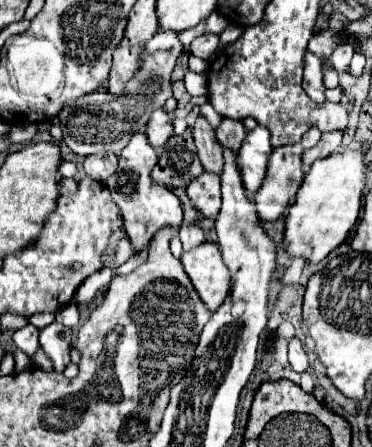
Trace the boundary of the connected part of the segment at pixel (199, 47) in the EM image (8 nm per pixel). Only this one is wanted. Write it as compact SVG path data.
M201 35L191 43L191 53L195 57L201 57L203 61L209 61L209 57L215 53L219 47L219 35Z

